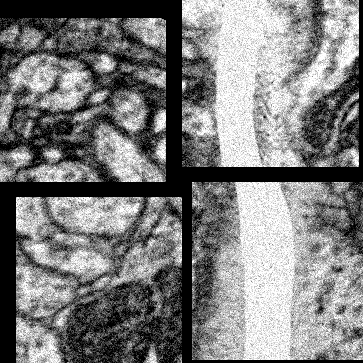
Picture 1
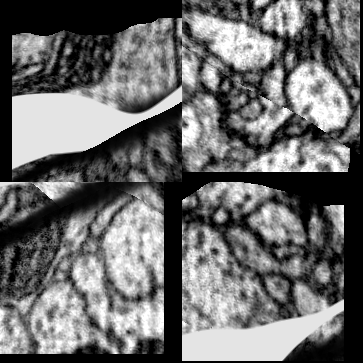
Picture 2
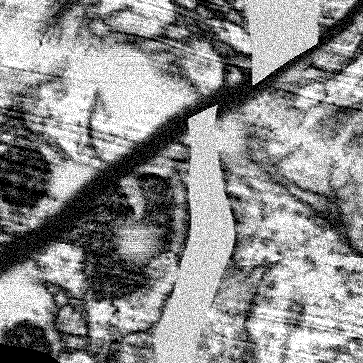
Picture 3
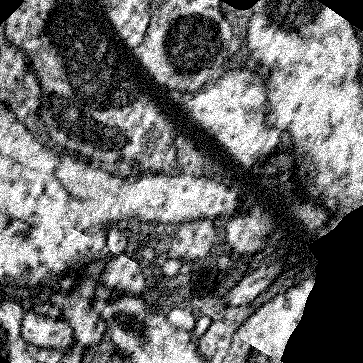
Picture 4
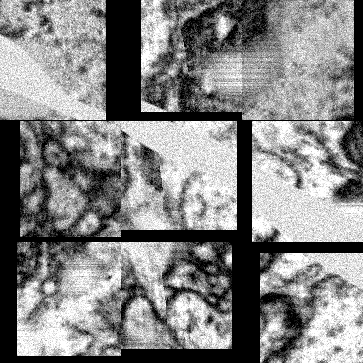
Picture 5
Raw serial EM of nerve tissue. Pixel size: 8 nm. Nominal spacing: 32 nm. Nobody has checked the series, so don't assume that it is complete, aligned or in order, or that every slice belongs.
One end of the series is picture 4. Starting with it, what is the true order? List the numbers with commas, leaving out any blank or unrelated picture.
4, 3, 1, 5, 2

